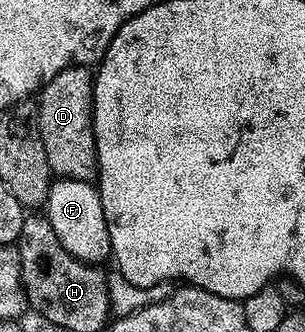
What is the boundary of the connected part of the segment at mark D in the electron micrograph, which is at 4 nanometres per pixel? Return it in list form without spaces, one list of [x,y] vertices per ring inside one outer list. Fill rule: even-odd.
[[[73,65],[43,85],[37,94],[38,130],[44,139],[48,167],[55,178],[93,182],[98,176],[94,138],[94,73],[85,65]]]

